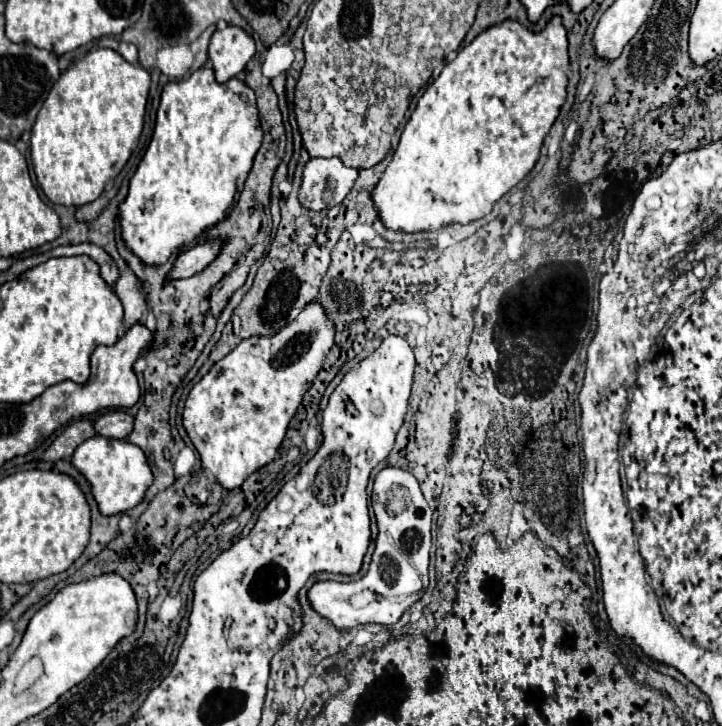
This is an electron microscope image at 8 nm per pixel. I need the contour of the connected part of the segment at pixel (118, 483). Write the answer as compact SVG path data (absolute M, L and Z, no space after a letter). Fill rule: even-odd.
M105 436L87 438L75 450L71 462L91 482L93 496L99 504L101 514L105 514L105 516L123 514L123 512L135 508L143 500L147 488L153 482L153 474L147 464L145 452L137 444L131 444L127 440L105 438Z

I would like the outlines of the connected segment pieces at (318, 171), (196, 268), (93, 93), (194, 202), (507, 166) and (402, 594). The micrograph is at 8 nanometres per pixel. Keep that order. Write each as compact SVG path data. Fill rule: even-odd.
M311 158L303 172L303 184L299 190L299 202L309 210L323 210L343 202L357 180L357 170L347 168L339 158Z
M213 238L213 240L207 240L203 244L193 246L189 250L183 250L175 258L173 268L167 274L167 280L179 280L179 278L191 278L191 276L195 276L197 272L201 272L203 268L207 268L219 256L219 252L223 250L223 246L225 246L225 240Z
M95 48L77 60L69 70L61 74L61 78L53 84L43 108L37 114L35 126L31 130L31 162L37 182L43 194L67 208L83 206L101 196L107 180L113 180L129 160L135 150L141 130L145 104L149 94L151 76L139 64L129 64L123 56L109 48Z
M243 28L215 30L209 42L213 68L203 66L189 78L165 84L155 134L129 182L127 198L119 206L123 240L141 262L151 266L165 264L177 248L227 218L235 202L237 178L241 172L251 170L253 156L263 140L255 92L243 80L233 78L253 54L255 40Z
M553 16L541 32L523 28L519 20L503 20L461 48L419 98L393 160L373 190L383 224L391 230L421 232L439 230L453 222L469 224L487 216L493 204L531 172L543 140L565 104L569 78L563 66L569 64L567 46L567 30L561 18Z
M383 468L377 476L375 476L375 484L373 484L373 510L375 510L375 518L377 518L377 526L379 526L379 536L377 536L377 546L369 564L367 574L361 580L353 580L353 582L317 582L311 590L309 590L309 602L311 606L325 618L329 618L335 628L339 630L351 630L355 626L363 626L363 624L385 624L391 626L395 624L403 612L419 598L423 586L429 584L429 576L427 576L427 566L429 566L429 548L431 548L431 508L427 504L427 500L423 498L423 492L419 488L419 482L413 474L409 474L407 470L401 468Z

